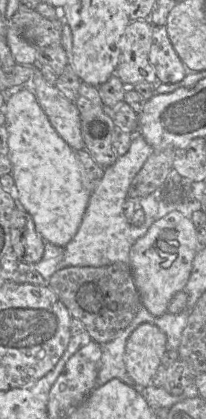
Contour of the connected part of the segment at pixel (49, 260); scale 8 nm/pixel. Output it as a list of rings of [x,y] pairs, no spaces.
[[[140,133],[134,134],[129,150],[124,155],[118,156],[111,166],[104,169],[102,179],[90,195],[87,208],[75,236],[65,247],[44,242],[44,254],[41,260],[35,263],[34,269],[46,281],[56,271],[64,267],[100,267],[116,262],[129,264],[131,246],[138,238],[145,235],[150,226],[158,219],[159,203],[156,197],[157,193],[132,198],[136,209],[142,208],[145,212],[145,221],[142,225],[132,225],[123,211],[123,204],[127,199],[129,186],[153,150]]]

